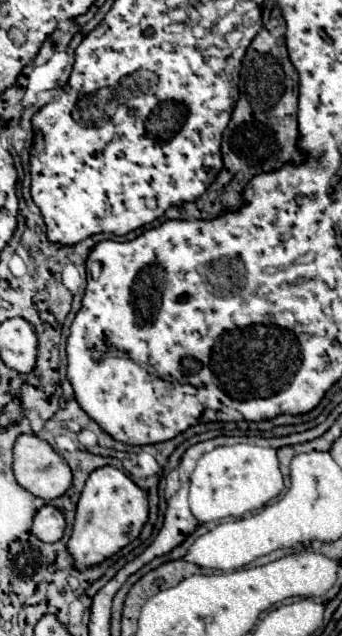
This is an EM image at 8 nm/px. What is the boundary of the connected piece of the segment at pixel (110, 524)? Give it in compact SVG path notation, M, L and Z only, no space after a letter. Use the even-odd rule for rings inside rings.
M111 465L93 471L79 495L73 533L67 543L67 549L75 559L75 567L85 569L97 565L119 549L123 549L133 539L137 539L141 527L147 521L147 511L149 503L145 491L135 485L125 471Z

